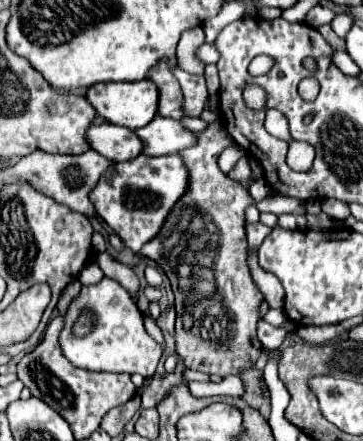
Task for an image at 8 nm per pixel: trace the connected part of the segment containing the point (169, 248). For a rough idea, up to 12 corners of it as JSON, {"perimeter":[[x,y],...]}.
{"perimeter":[[217,119],[179,151],[185,195],[141,247],[175,295],[175,353],[243,375],[265,299],[245,207],[305,213],[217,167]]}

